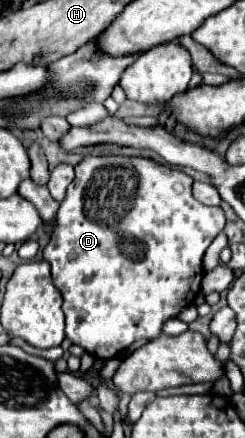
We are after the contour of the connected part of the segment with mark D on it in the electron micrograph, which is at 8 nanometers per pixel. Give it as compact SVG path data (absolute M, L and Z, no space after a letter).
M85 156L81 164L75 166L75 180L67 188L67 198L61 202L61 208L55 216L55 230L51 234L49 244L43 248L43 260L51 264L53 284L63 296L63 312L65 312L65 336L73 342L83 346L91 356L107 360L123 352L135 340L155 340L161 336L161 328L169 318L175 318L185 306L193 304L195 296L201 292L201 278L203 278L203 254L213 242L213 238L225 226L225 214L219 206L205 206L191 194L193 178L161 166L149 158L125 158L125 156Z

